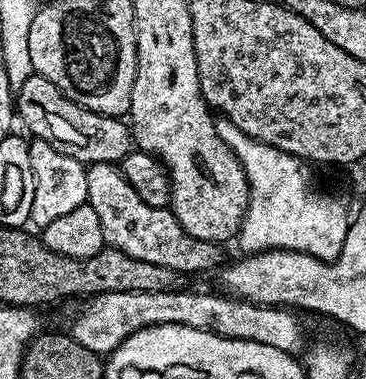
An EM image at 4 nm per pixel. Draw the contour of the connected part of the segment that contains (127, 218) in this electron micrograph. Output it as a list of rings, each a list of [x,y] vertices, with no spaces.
[[[91,164],[87,168],[86,178],[88,179],[88,195],[86,199],[92,207],[92,211],[96,211],[96,216],[100,219],[100,231],[104,231],[104,239],[109,248],[116,251],[124,251],[124,255],[128,255],[132,259],[144,259],[144,263],[156,263],[160,267],[168,267],[179,275],[206,273],[209,269],[216,268],[215,270],[217,270],[223,264],[223,246],[219,242],[196,239],[192,235],[188,235],[188,231],[184,231],[184,227],[174,218],[173,212],[169,208],[157,209],[156,207],[148,207],[148,203],[144,203],[136,195],[136,191],[132,191],[128,179],[124,179],[122,170],[117,164]]]

